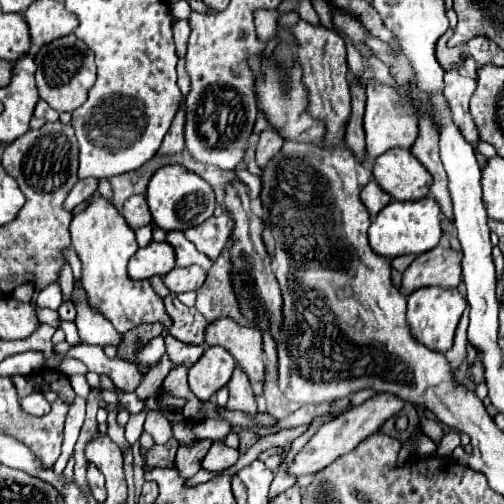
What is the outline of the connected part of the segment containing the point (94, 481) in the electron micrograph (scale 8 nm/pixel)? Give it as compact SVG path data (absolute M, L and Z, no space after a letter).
M87 462L87 482L89 482L89 490L93 494L93 498L97 502L105 502L107 492L105 492L105 480L103 474L99 472L99 468L95 468L95 464Z

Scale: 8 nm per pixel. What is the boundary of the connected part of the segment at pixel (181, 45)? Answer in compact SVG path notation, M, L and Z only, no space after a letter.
M175 20L173 22L173 32L175 32L175 46L177 46L177 56L185 58L187 52L187 38L189 38L189 22L187 20Z

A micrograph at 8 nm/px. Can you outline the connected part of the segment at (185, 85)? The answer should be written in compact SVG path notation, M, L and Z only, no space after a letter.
M179 60L179 64L177 64L177 74L179 74L181 94L187 96L187 92L189 92L189 76L187 76L187 70L185 70L185 60Z

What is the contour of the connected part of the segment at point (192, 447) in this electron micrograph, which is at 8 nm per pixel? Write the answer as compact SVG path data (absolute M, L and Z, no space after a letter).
M203 438L203 440L195 440L193 444L179 446L177 458L175 458L175 466L179 468L183 478L191 478L191 476L195 476L199 472L201 462L203 462L205 454L209 452L211 444L213 442L209 438Z

